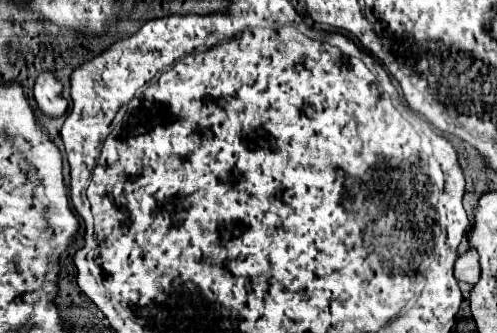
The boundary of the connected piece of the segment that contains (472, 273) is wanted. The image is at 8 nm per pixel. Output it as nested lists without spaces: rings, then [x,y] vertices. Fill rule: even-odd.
[[[467,251],[455,261],[455,277],[471,285],[479,281],[479,255],[475,251]]]

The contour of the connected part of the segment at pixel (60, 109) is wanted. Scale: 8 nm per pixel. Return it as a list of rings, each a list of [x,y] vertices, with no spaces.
[[[43,71],[35,81],[33,93],[35,93],[35,101],[39,109],[45,115],[59,117],[67,111],[67,99],[63,97],[63,85],[53,73]]]

